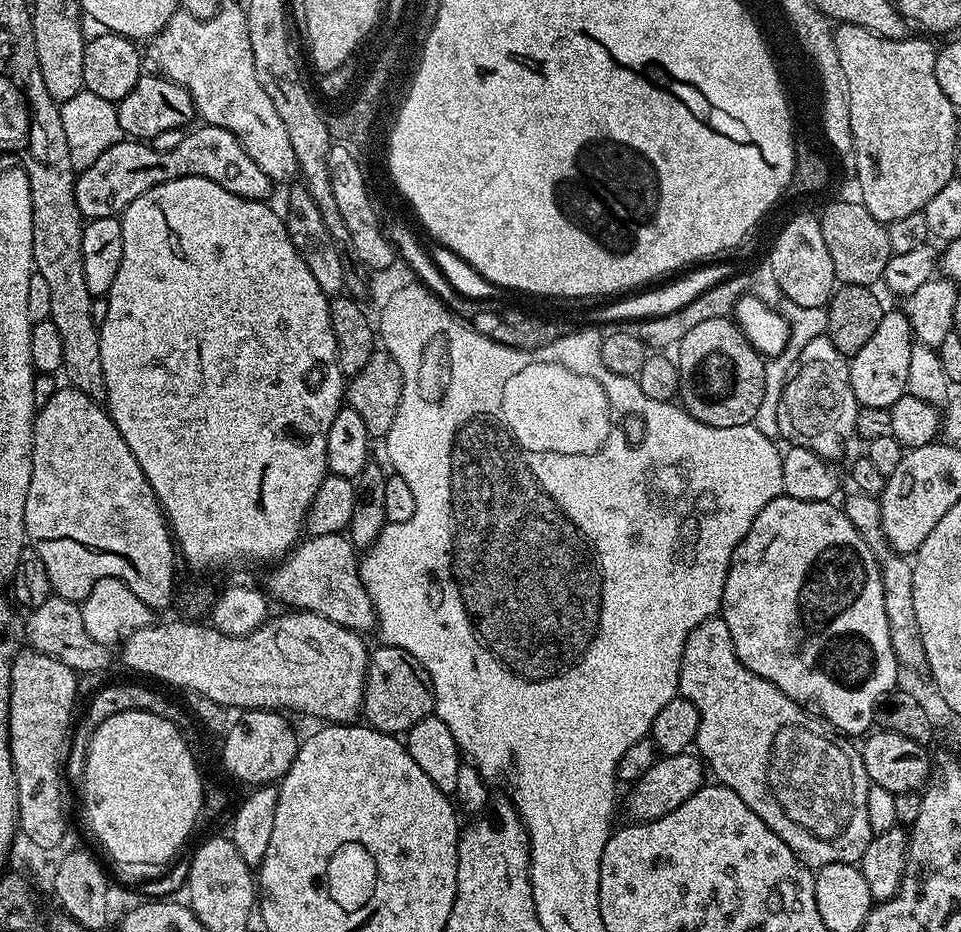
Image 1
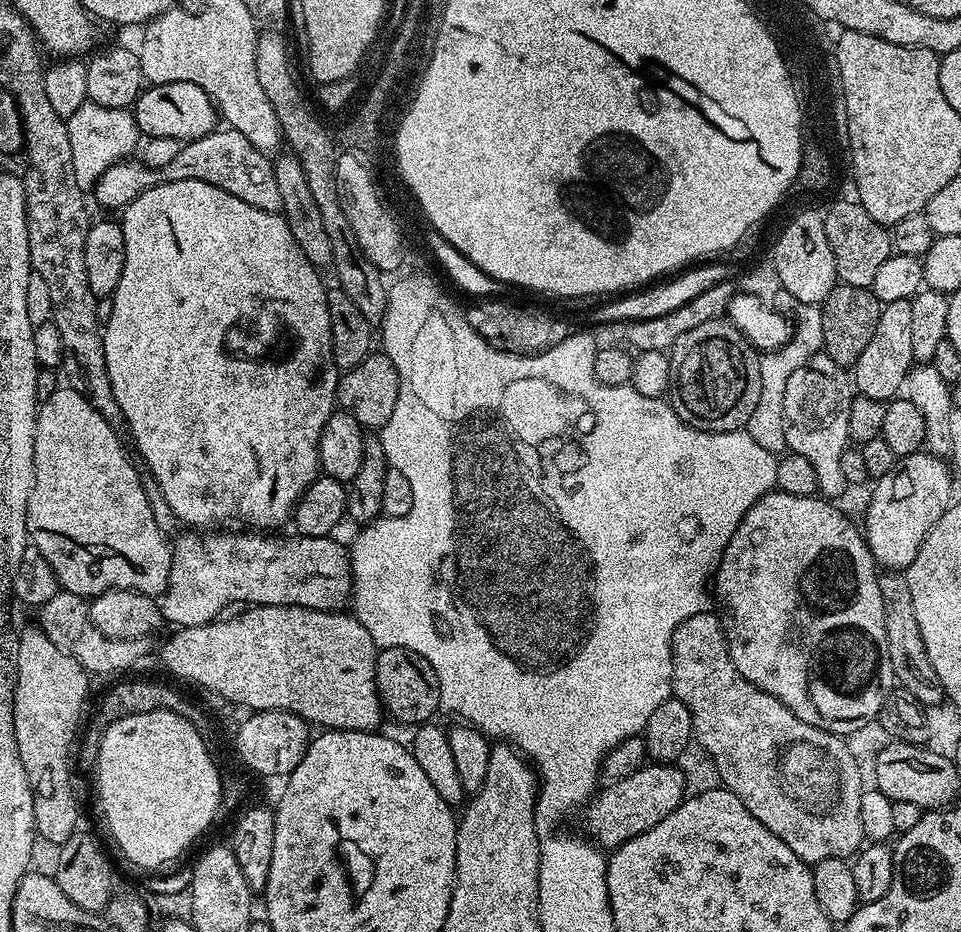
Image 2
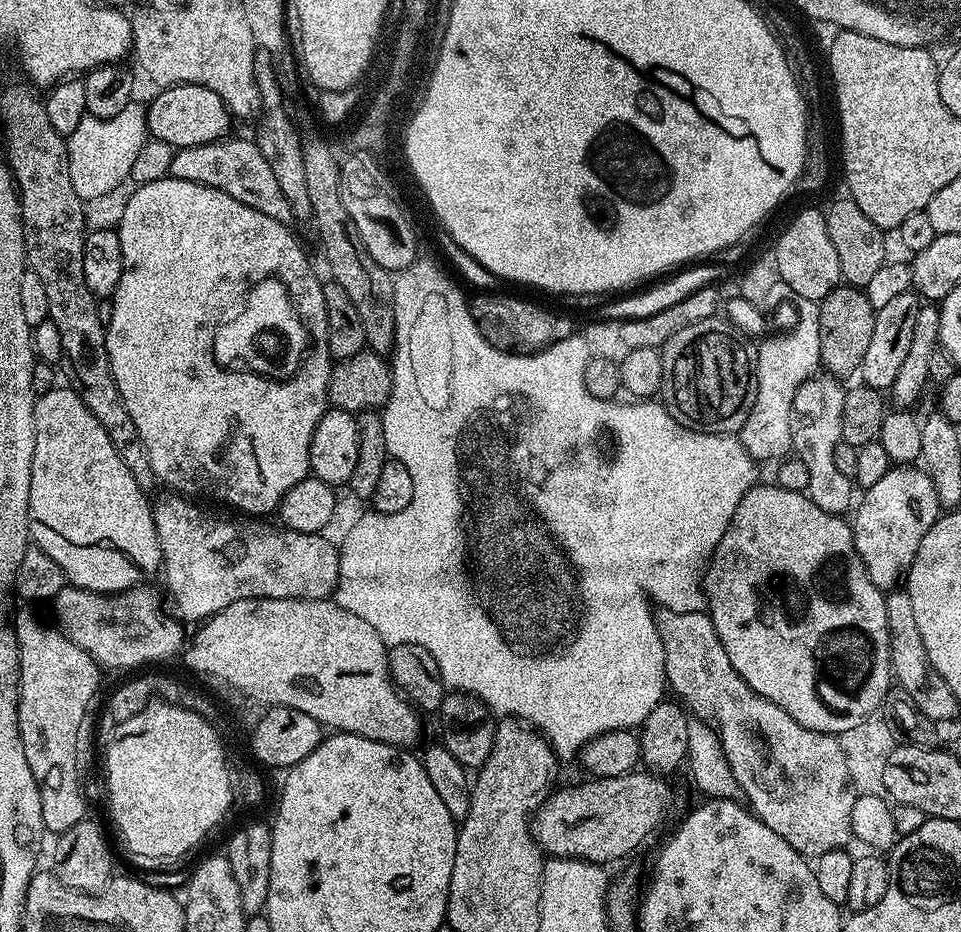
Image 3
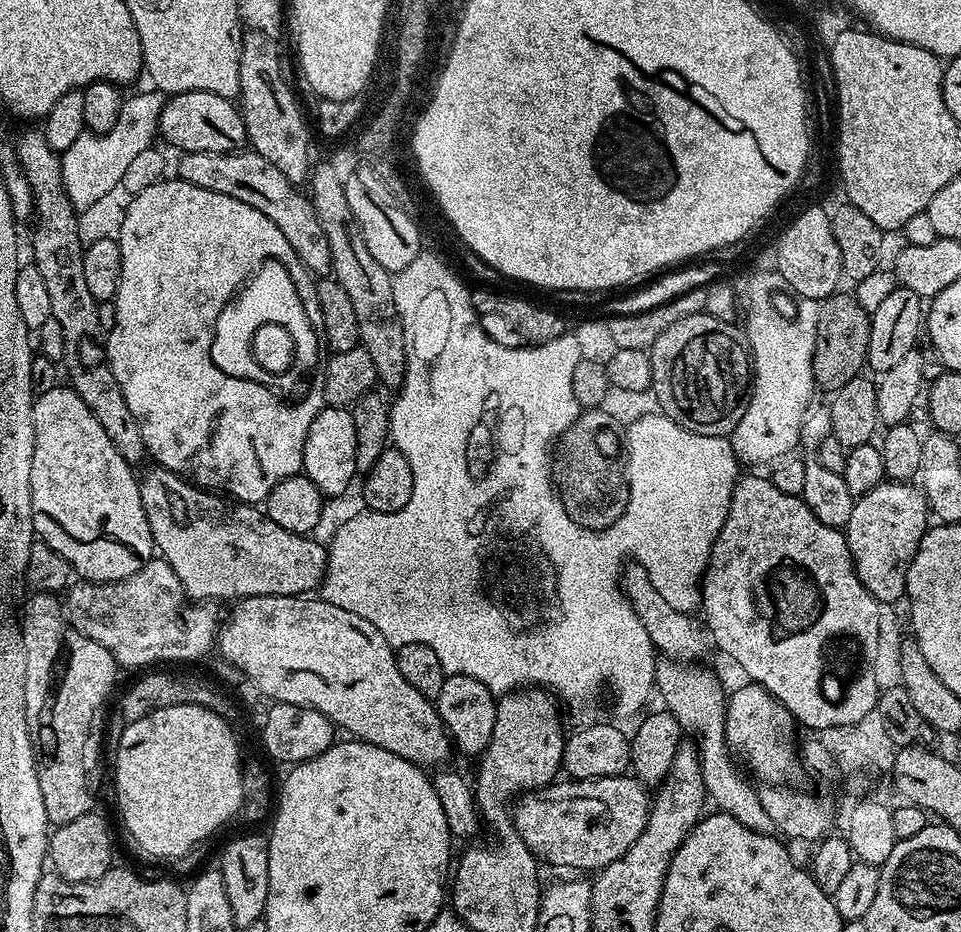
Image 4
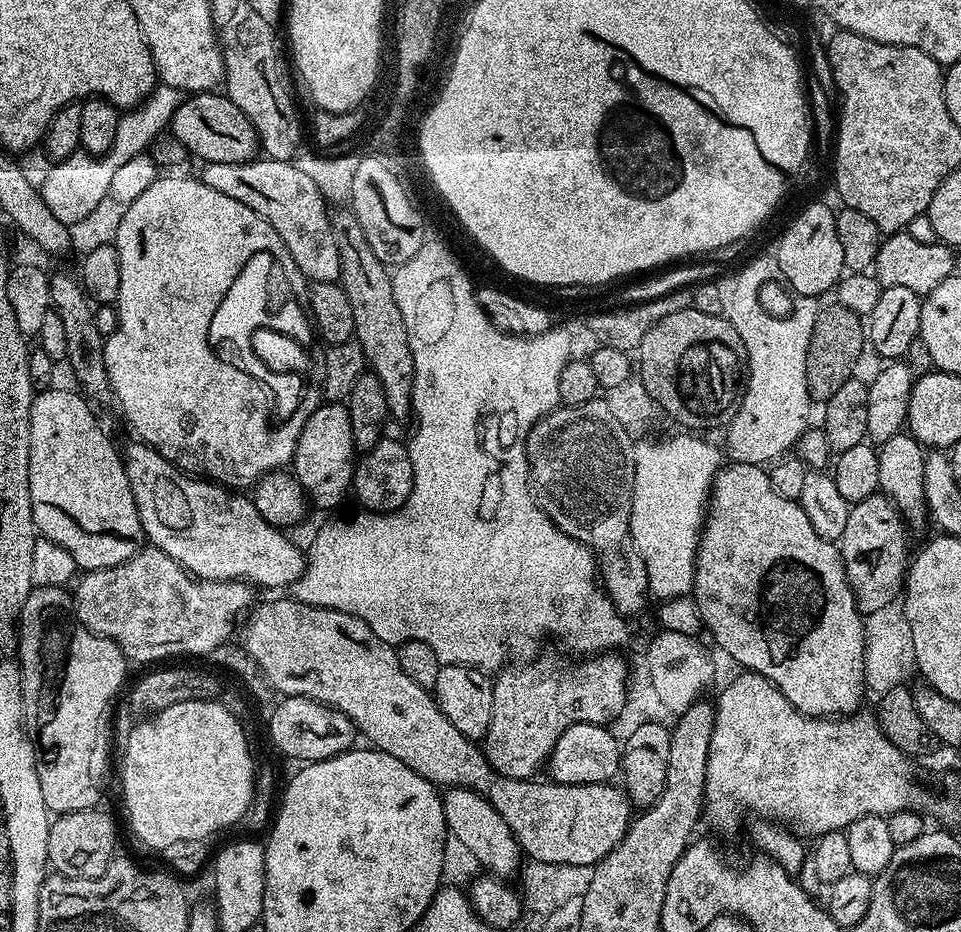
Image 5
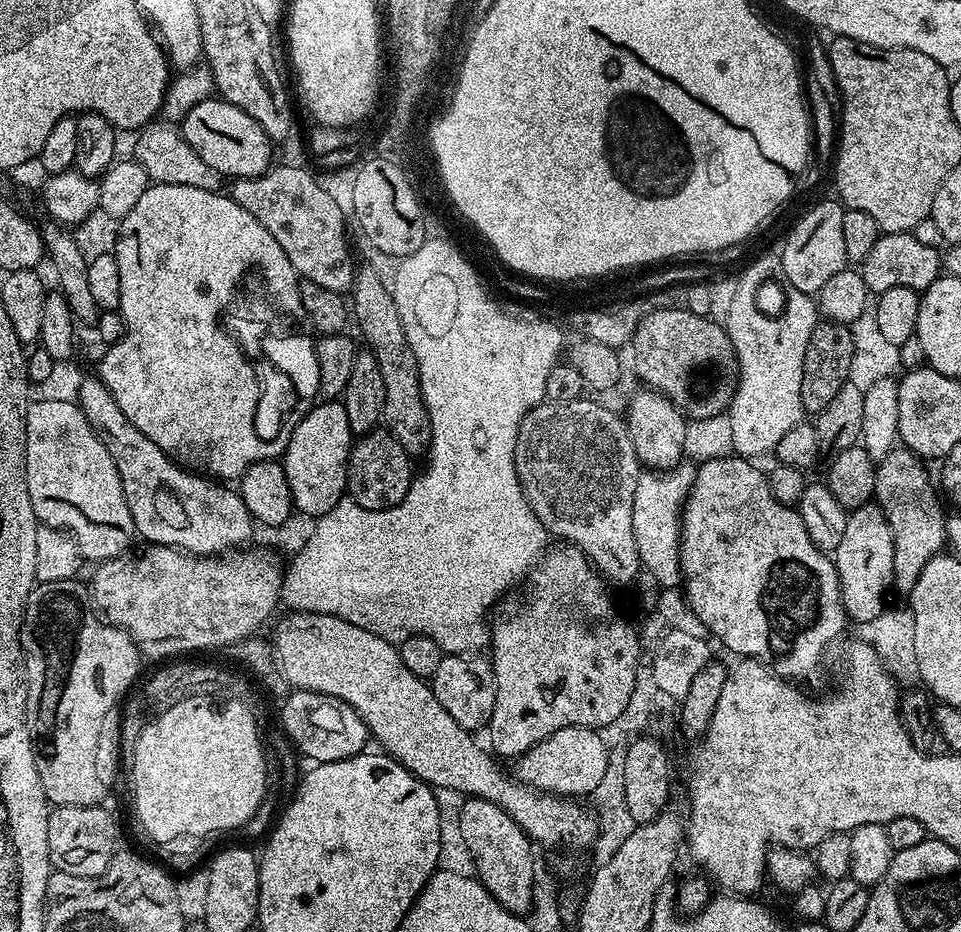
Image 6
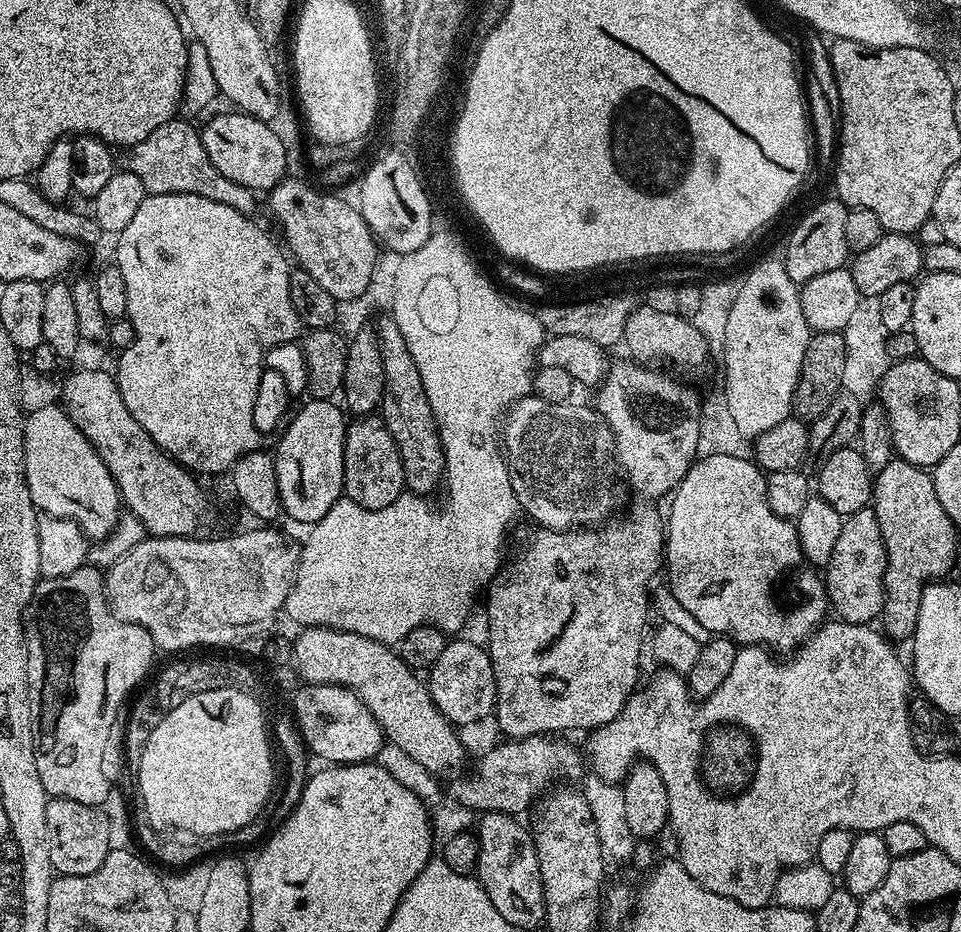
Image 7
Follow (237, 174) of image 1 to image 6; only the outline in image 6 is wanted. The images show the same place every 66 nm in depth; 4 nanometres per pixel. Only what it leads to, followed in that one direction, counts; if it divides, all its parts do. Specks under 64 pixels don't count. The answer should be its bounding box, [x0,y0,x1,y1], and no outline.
[230,164,358,294]

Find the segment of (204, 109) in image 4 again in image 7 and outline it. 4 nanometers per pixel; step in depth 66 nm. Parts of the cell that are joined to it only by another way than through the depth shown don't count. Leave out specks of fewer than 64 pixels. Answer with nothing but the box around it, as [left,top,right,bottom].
[199,110,289,194]

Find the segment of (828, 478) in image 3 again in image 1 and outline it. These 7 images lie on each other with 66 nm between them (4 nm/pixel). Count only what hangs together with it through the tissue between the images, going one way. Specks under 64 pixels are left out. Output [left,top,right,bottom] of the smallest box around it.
[778,334,861,462]

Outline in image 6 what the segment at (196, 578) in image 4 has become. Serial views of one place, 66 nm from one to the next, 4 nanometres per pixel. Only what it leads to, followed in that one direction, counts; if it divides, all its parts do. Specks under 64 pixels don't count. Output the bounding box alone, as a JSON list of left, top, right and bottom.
[78,378,254,556]

